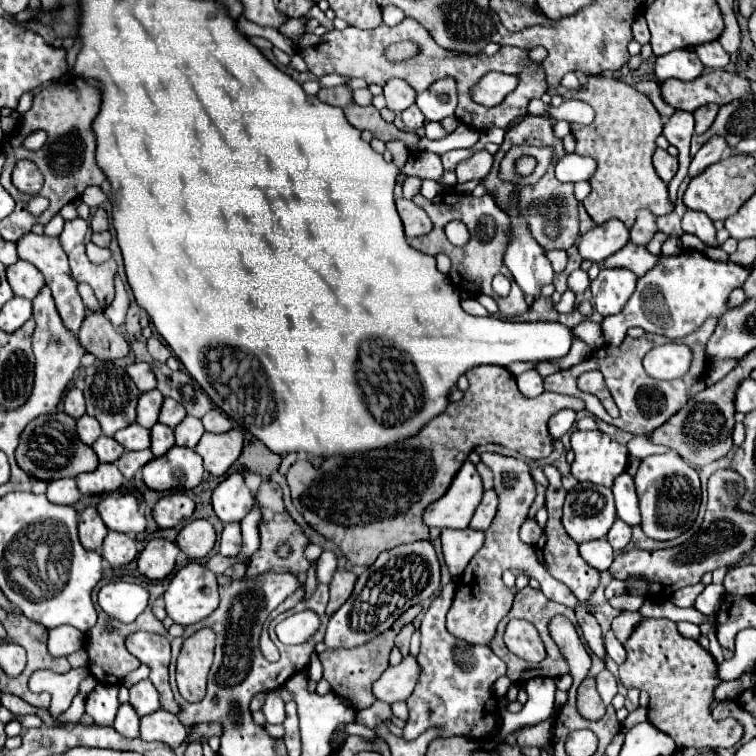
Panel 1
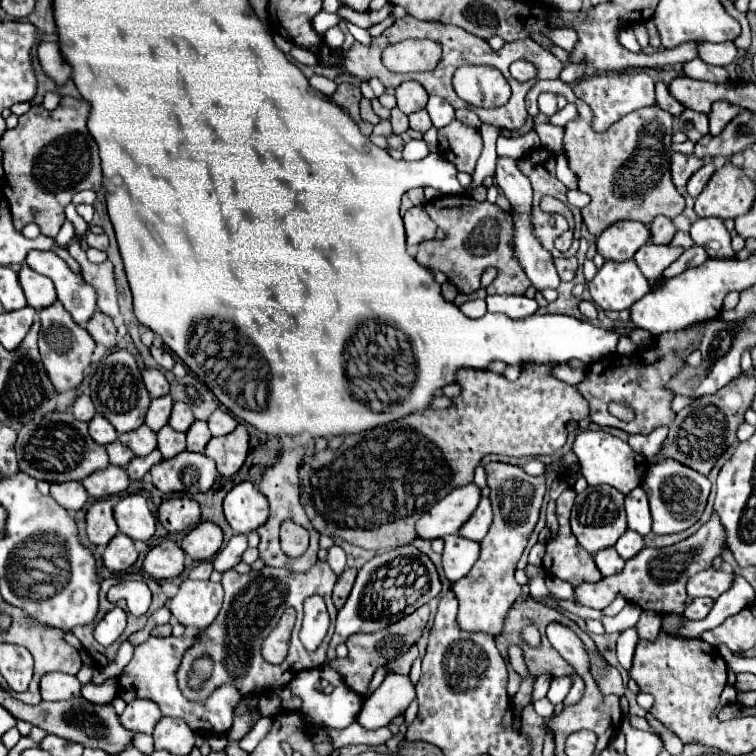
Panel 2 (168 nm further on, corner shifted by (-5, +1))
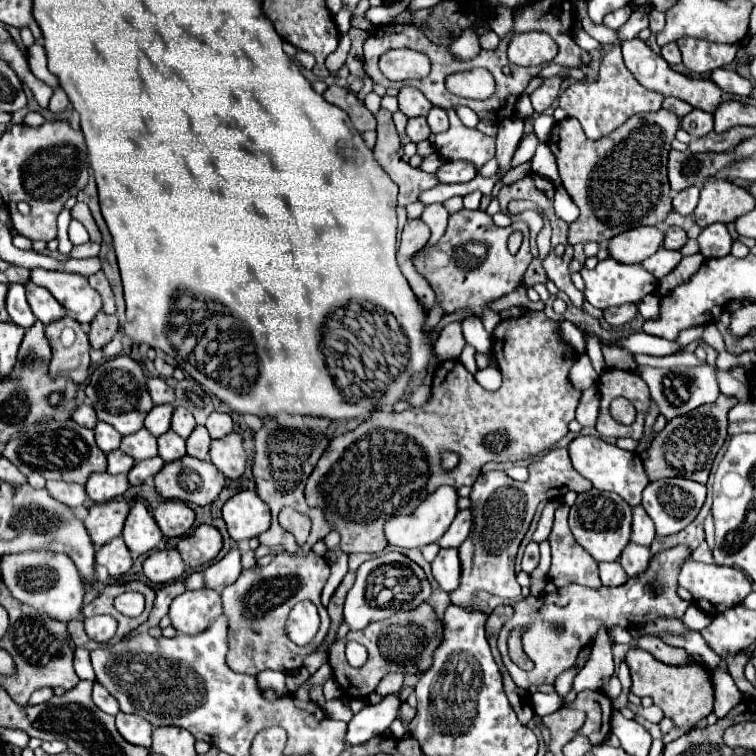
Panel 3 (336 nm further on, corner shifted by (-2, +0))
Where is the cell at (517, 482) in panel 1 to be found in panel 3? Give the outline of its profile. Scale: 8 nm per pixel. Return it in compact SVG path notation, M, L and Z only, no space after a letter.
M555 448L540 460L529 466L527 482L515 482L505 472L491 470L481 474L469 494L473 528L467 540L459 546L461 560L461 584L451 592L451 602L461 608L471 608L473 594L485 590L489 594L499 594L501 598L517 598L521 586L515 580L515 556L517 548L533 520L533 514L541 500L553 500L568 491L589 492L591 482L587 482L579 472L573 470L569 454L565 448Z

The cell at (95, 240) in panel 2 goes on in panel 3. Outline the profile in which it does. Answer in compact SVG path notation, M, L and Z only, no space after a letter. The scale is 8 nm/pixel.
M87 242L87 244L81 244L81 246L73 246L71 250L71 258L91 258L91 256L97 256L99 254L99 244L95 242Z

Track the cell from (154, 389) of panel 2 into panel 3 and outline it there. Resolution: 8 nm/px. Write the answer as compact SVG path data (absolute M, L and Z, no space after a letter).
M151 378L147 382L147 388L149 388L149 394L151 394L155 406L159 406L159 404L173 404L175 402L175 392L173 392L171 386L165 384L163 378Z

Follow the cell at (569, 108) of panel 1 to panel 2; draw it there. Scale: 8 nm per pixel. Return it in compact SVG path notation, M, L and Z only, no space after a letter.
M542 93L538 97L538 105L540 105L540 113L552 117L558 111L556 95L554 93Z

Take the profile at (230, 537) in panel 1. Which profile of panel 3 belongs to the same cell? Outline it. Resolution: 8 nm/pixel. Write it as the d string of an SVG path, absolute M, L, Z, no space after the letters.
M233 548L225 558L221 558L219 562L213 562L211 566L207 566L203 570L205 588L209 588L209 590L223 590L225 586L233 584L239 578L239 574L241 574L239 558L241 558L239 550Z

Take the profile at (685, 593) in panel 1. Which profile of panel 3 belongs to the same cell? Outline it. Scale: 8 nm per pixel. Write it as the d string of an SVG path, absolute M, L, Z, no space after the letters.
M687 558L685 564L681 566L679 586L687 588L693 594L693 604L699 606L709 616L717 616L717 614L741 604L745 600L745 596L751 592L751 582L741 570L727 568L727 566L703 564L703 562L697 562L693 558Z

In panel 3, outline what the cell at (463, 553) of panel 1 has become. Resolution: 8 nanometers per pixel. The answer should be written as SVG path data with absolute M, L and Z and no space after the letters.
M447 548L447 550L439 550L437 558L431 562L431 572L433 578L437 580L437 584L445 590L445 592L453 592L459 586L459 552L455 548Z

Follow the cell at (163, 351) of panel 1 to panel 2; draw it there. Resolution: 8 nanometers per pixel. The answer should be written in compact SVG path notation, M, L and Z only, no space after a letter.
M152 347L152 357L154 357L156 363L162 365L164 369L172 369L172 367L174 367L174 359L172 359L172 355L170 355L164 347Z

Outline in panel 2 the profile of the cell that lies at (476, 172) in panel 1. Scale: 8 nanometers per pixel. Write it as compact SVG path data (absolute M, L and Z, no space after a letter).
M454 119L450 125L438 129L438 143L440 155L456 165L458 171L466 171L468 175L474 173L476 161L482 153L482 137L478 129L466 127Z

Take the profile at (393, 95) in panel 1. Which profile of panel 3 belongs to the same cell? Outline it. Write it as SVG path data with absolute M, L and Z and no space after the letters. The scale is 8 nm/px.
M405 86L399 90L399 110L409 116L409 118L415 118L415 116L427 116L429 110L433 108L431 102L427 102L427 98L423 96L423 92L419 92L417 88L413 86Z

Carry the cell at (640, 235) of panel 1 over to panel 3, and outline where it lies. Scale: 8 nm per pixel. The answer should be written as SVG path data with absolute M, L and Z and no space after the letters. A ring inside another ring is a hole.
M669 226L665 232L665 248L667 250L681 250L687 244L687 234L685 230L677 228L677 226ZM683 234L683 238L681 238Z

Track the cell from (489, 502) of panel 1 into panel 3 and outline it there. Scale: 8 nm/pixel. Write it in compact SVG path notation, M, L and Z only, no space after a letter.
M467 508L467 510L461 510L461 512L455 516L453 524L451 524L449 530L437 540L437 544L439 544L441 548L459 548L459 546L463 544L463 540L467 538L469 530L471 530L471 510Z

